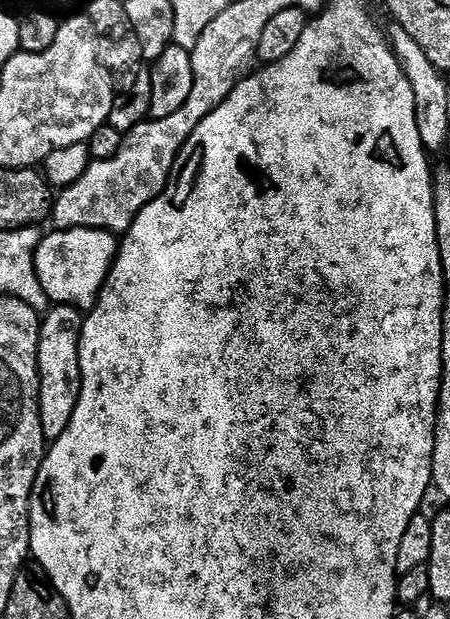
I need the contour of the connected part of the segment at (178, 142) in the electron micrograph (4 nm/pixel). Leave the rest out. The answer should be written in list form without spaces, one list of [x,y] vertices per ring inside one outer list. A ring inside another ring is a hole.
[[[193,50],[191,54],[194,81],[191,95],[183,102],[182,109],[169,118],[147,118],[130,132],[124,133],[121,149],[115,158],[92,161],[76,182],[62,187],[53,202],[51,224],[54,229],[64,230],[78,225],[99,228],[106,223],[104,220],[110,220],[128,230],[133,225],[133,219],[169,185],[169,178],[177,166],[177,155],[191,138],[195,126],[199,126],[207,114],[226,100],[235,82],[233,64],[229,64],[229,68],[225,68],[225,64],[221,64],[221,68],[205,68],[205,60],[197,60],[197,53]],[[169,119],[173,120],[173,124],[169,124]]]

